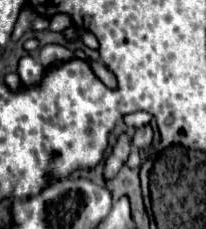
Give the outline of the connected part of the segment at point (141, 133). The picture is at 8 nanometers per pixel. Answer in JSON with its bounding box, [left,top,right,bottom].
[131,124,153,148]

